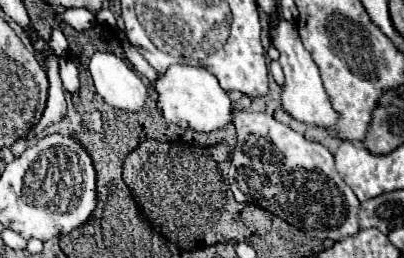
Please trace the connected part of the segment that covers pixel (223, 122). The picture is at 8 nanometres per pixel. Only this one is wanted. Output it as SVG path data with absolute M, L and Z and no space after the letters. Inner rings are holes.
M170 66L166 74L154 84L158 90L158 108L164 112L168 122L182 128L192 128L196 132L212 132L226 128L232 122L232 100L226 90L220 88L214 74L198 66Z

